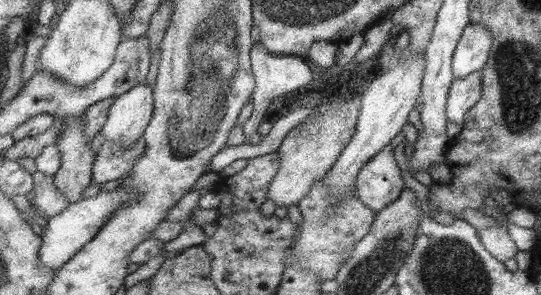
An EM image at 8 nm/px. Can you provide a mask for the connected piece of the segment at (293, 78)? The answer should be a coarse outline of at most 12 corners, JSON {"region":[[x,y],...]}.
{"region":[[250,48],[254,88],[247,143],[269,103],[312,80],[306,58]]}

